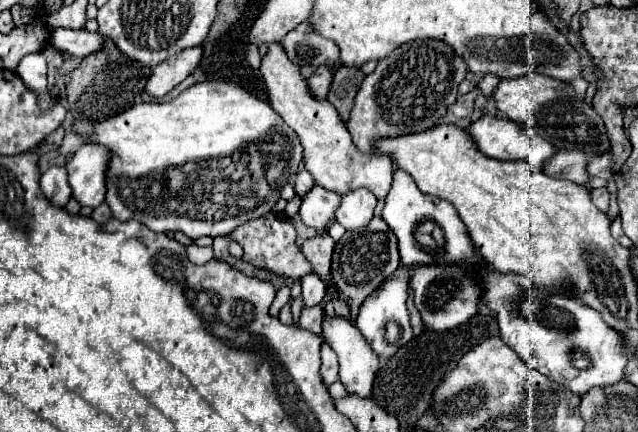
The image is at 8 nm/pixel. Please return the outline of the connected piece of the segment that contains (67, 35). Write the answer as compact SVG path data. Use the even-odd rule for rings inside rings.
M54 29L50 33L50 43L62 51L70 51L76 57L86 57L102 49L104 37L86 29Z

